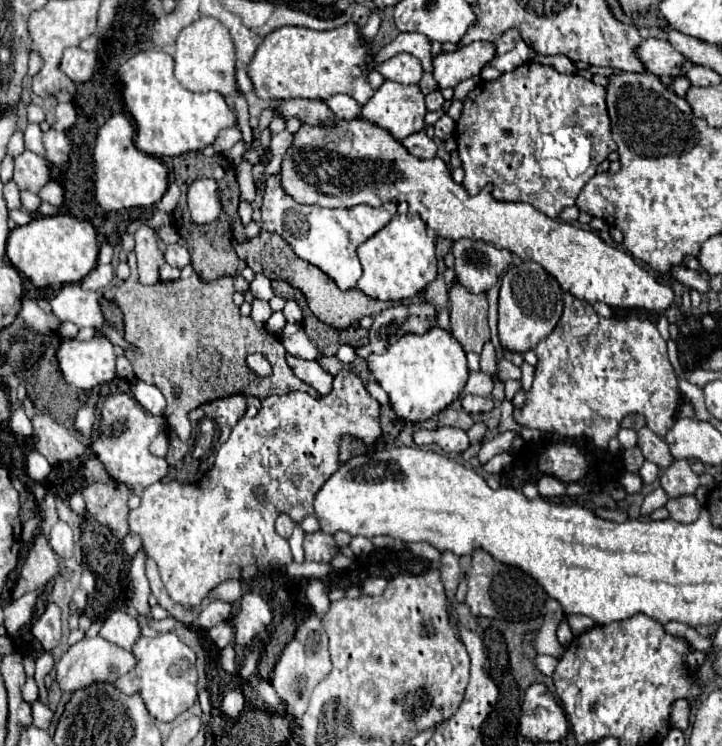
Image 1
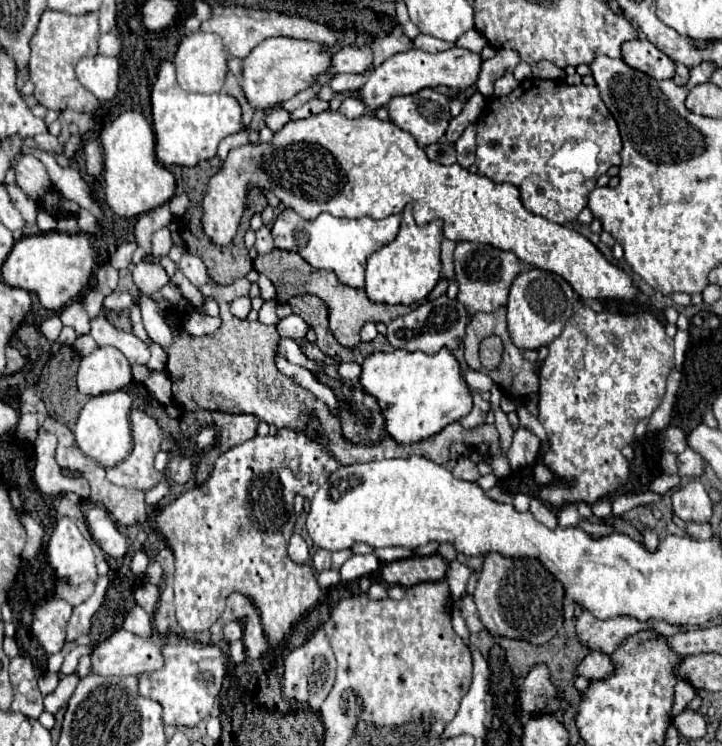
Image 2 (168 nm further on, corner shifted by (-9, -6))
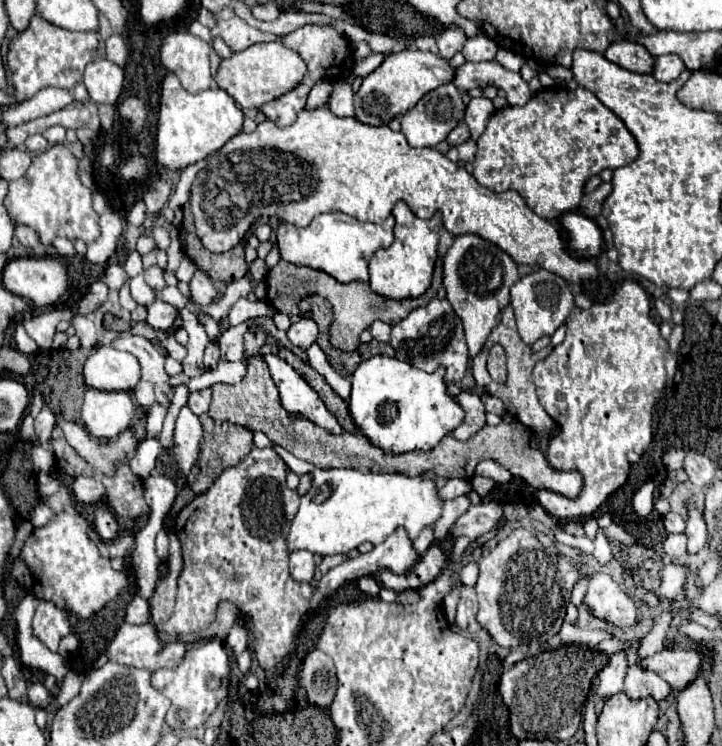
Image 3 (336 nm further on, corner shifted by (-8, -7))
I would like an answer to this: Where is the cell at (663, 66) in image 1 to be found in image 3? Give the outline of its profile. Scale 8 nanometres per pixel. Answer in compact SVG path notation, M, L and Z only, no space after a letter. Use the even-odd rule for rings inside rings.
M628 40L612 42L608 50L604 50L604 58L638 74L650 74L654 66L654 58L650 56L650 52L646 52L642 44L634 44Z

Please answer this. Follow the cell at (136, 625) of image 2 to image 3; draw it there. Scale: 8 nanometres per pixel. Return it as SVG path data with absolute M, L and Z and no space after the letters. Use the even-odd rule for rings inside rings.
M136 594L134 600L130 602L128 610L126 610L126 622L130 622L130 624L146 624L150 620L152 620L152 616L150 616L148 600L142 598L140 594Z

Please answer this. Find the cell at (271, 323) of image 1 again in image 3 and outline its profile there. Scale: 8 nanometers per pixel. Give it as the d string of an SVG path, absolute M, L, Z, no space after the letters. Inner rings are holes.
M302 318L300 322L296 322L296 324L290 326L288 338L290 338L290 342L292 342L294 346L306 350L310 344L316 342L316 338L318 338L318 326L316 326L316 322L310 320L310 318Z

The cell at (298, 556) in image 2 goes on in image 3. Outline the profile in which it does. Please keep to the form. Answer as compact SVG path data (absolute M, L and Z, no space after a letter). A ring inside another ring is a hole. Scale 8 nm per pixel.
M292 552L290 554L290 574L294 580L298 582L312 582L314 580L314 570L316 570L316 564L314 564L314 556L312 552Z

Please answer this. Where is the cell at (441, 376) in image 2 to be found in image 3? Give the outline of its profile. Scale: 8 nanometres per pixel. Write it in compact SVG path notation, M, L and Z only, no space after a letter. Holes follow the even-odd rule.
M372 356L356 368L348 410L362 436L386 454L432 450L464 420L460 404L446 392L444 368L428 374L388 356Z

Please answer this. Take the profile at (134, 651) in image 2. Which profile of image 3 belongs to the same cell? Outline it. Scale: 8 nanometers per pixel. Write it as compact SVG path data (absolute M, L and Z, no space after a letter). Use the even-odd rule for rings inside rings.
M122 624L114 640L110 642L108 660L118 664L130 664L134 668L148 668L150 672L160 668L176 668L184 660L186 644L162 644L154 624Z

